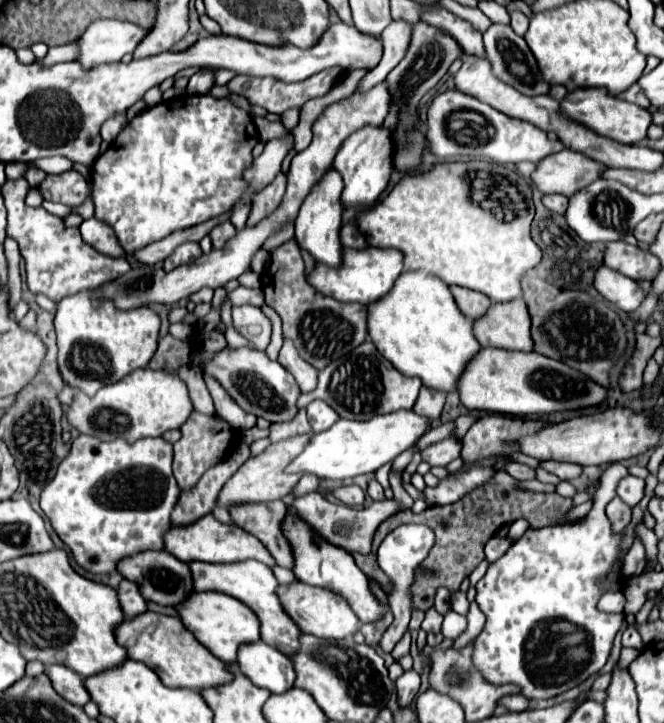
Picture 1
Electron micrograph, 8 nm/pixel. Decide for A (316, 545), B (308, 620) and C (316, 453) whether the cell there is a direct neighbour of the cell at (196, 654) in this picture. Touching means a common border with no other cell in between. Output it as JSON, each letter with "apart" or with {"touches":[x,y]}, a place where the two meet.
{"A":"apart","B":"apart","C":"apart"}

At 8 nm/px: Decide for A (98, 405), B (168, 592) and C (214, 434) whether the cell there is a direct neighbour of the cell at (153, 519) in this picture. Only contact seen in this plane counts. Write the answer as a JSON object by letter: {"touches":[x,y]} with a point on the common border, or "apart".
{"A":{"touches":[117,439]},"B":{"touches":[136,553]},"C":{"touches":[172,469]}}

